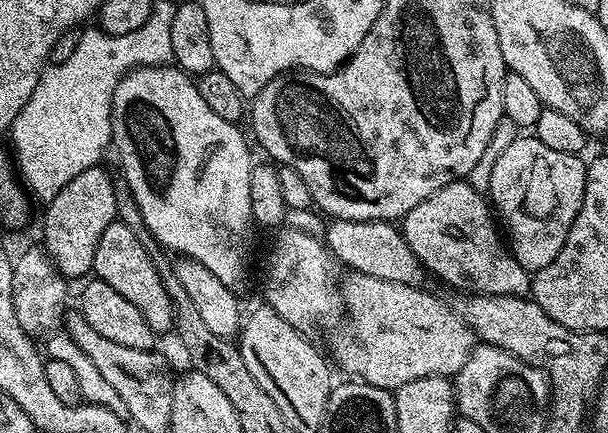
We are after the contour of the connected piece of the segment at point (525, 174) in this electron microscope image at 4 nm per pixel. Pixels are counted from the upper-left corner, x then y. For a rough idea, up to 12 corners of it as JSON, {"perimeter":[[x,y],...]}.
{"perimeter":[[519,136],[488,198],[510,253],[556,260],[584,200],[587,163]]}

